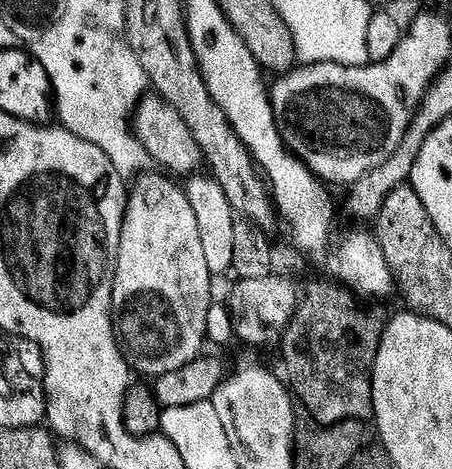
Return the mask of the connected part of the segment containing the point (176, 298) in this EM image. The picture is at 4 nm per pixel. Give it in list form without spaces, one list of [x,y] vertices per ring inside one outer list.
[[[145,173],[129,191],[129,204],[125,210],[123,233],[119,243],[117,272],[113,282],[113,332],[121,346],[123,357],[130,368],[141,375],[158,377],[183,369],[200,358],[207,347],[208,311],[215,302],[215,277],[207,269],[199,225],[187,201],[185,188],[180,182],[172,183],[170,176]]]

